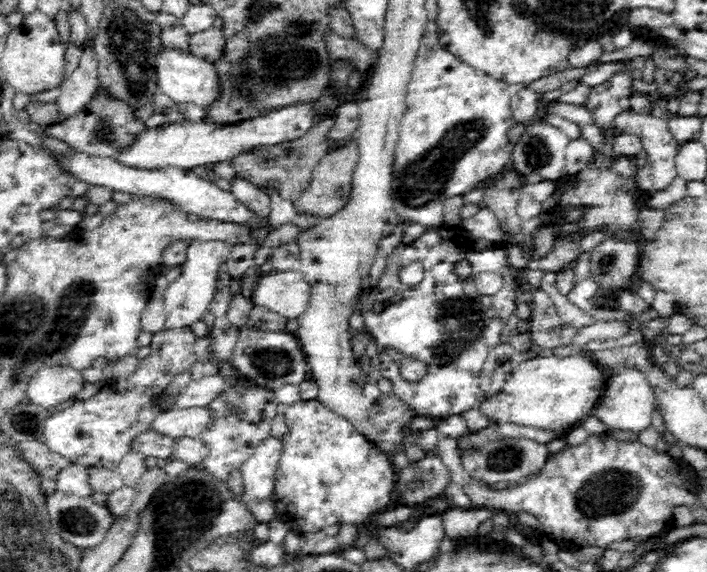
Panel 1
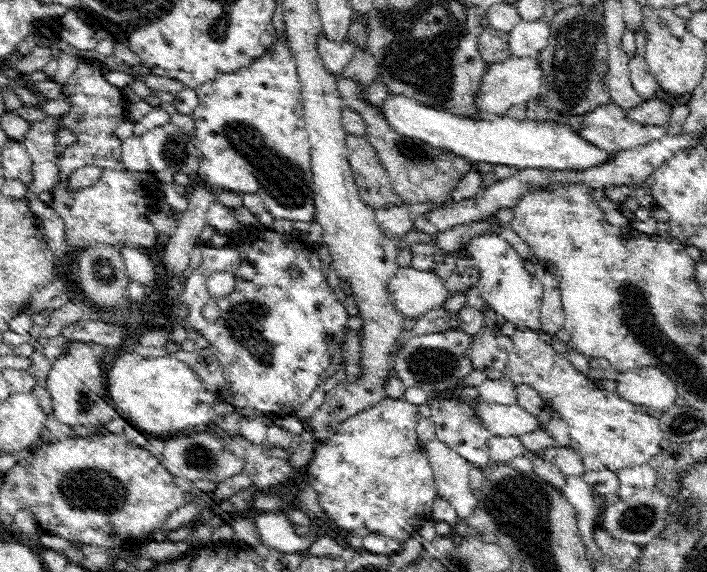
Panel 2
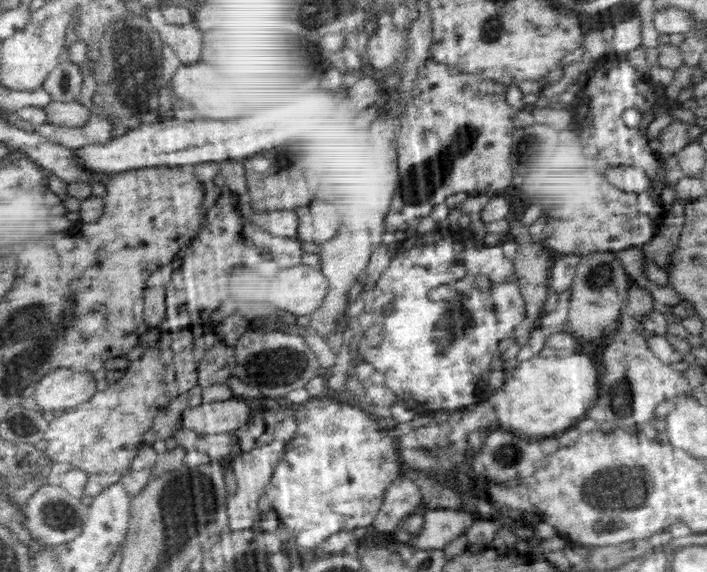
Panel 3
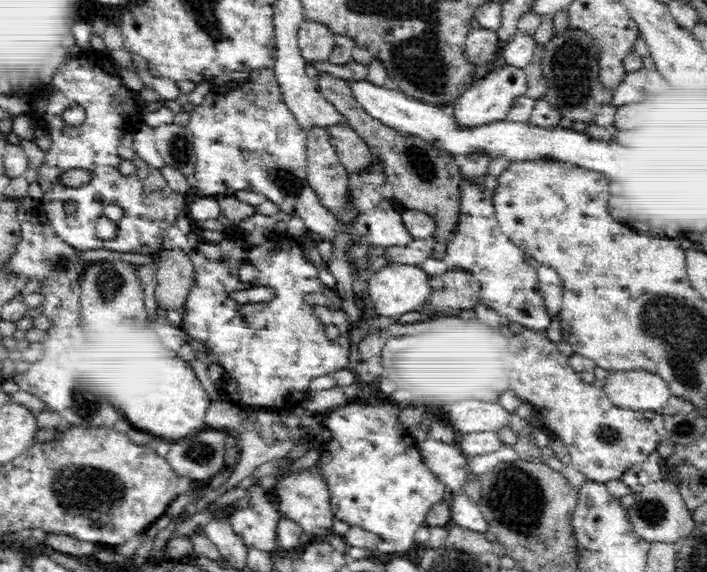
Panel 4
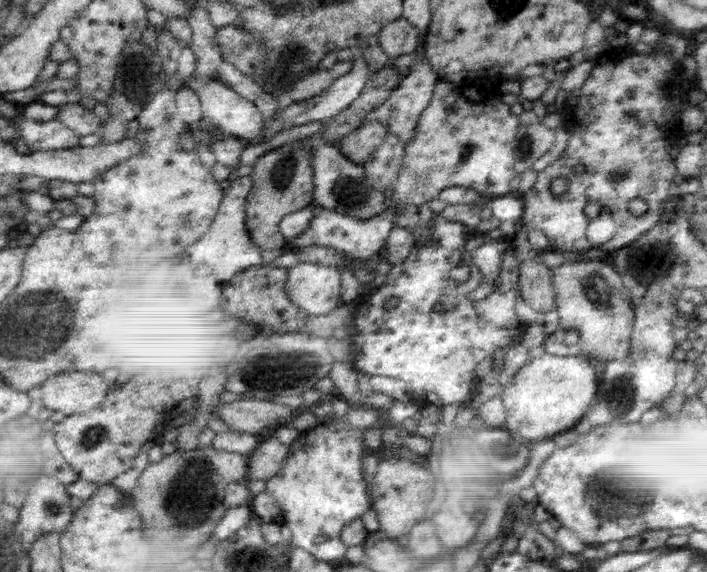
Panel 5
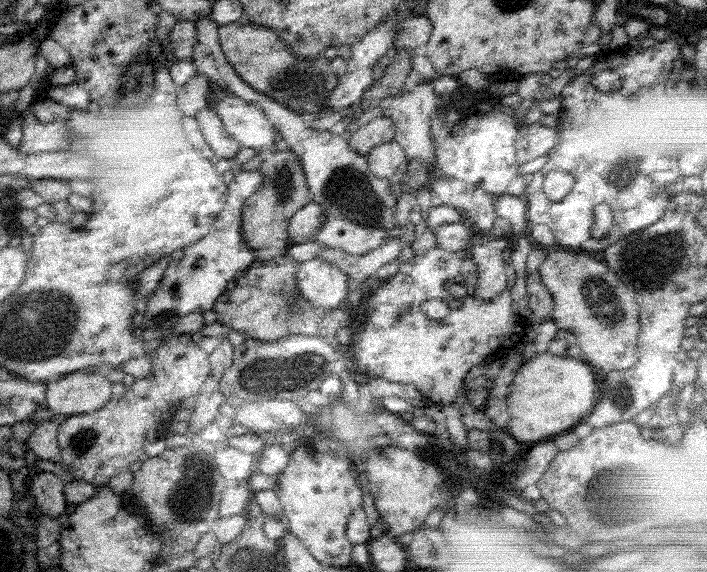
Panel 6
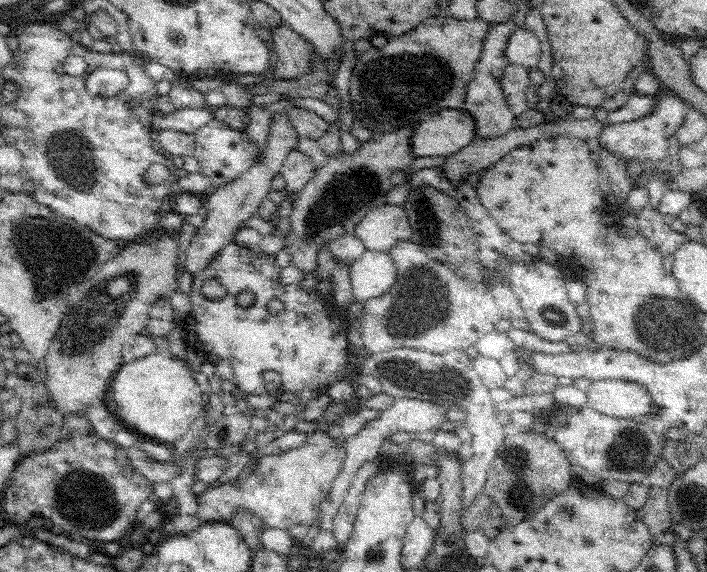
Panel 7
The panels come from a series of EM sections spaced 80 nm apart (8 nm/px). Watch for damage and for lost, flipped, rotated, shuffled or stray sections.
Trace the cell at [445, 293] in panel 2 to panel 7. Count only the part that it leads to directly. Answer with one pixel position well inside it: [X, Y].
[373, 274]

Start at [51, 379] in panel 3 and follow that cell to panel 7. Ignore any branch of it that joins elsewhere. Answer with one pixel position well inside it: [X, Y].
[624, 399]

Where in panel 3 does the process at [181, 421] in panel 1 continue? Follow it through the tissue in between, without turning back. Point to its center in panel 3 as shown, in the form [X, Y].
[219, 418]

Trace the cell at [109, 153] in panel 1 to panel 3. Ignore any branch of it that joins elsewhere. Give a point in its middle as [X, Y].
[96, 132]

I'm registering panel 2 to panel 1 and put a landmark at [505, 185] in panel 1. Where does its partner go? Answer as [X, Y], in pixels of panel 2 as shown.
[201, 185]

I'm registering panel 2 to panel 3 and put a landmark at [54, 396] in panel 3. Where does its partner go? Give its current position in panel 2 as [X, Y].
[652, 396]

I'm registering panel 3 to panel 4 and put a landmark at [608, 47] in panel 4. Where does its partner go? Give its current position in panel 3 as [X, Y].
[98, 47]

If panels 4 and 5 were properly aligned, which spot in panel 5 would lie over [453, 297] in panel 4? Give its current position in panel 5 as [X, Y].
[253, 297]

